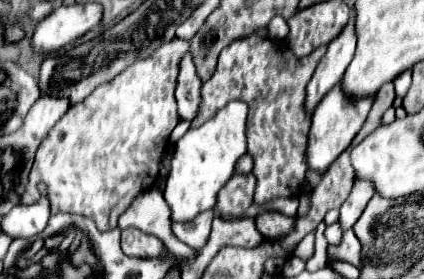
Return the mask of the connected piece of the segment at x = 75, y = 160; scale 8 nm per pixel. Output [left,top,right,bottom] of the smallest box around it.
[21,39,189,231]

